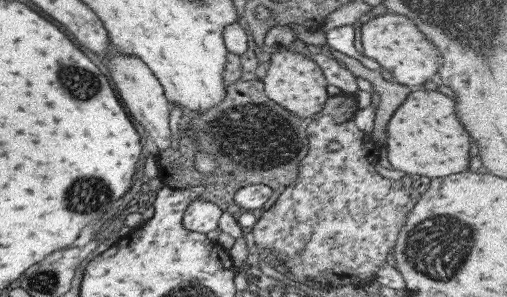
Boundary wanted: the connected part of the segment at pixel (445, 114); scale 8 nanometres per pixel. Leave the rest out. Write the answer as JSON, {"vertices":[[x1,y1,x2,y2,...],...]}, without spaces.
{"vertices":[[413,91,405,96,386,123,385,160,391,168,405,174,423,175,430,179,456,174,467,169,469,135,455,119,453,101,435,91]]}

